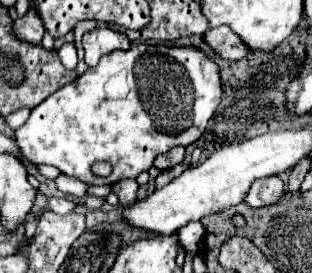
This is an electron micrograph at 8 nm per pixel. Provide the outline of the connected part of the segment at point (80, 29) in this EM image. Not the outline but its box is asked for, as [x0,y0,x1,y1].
[74,20,97,60]

